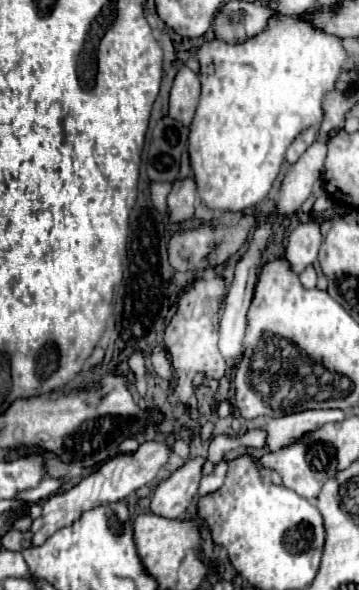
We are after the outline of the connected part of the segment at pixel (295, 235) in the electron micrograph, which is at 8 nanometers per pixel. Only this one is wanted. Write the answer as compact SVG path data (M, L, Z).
M315 222L299 224L289 234L283 258L289 262L289 266L291 266L291 270L295 274L301 274L307 266L315 264L317 252L319 252L319 244L321 244L319 224L315 224Z

